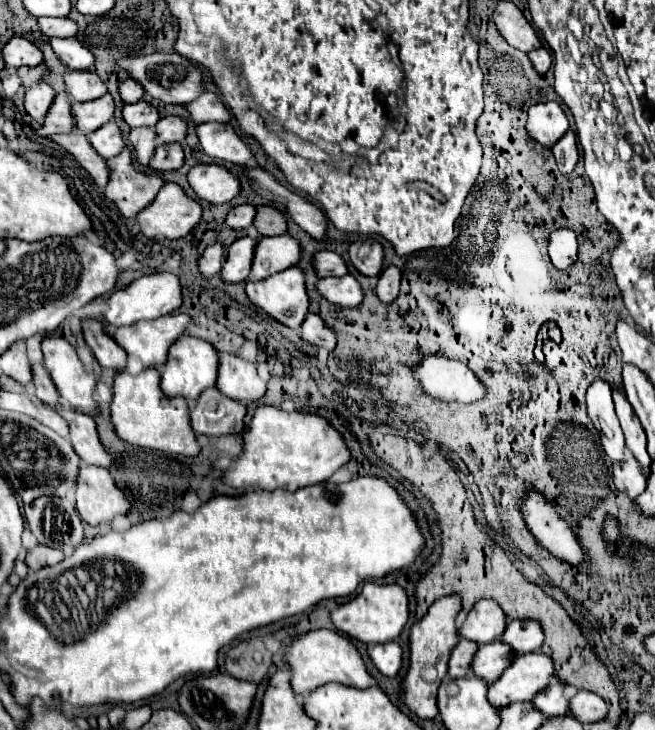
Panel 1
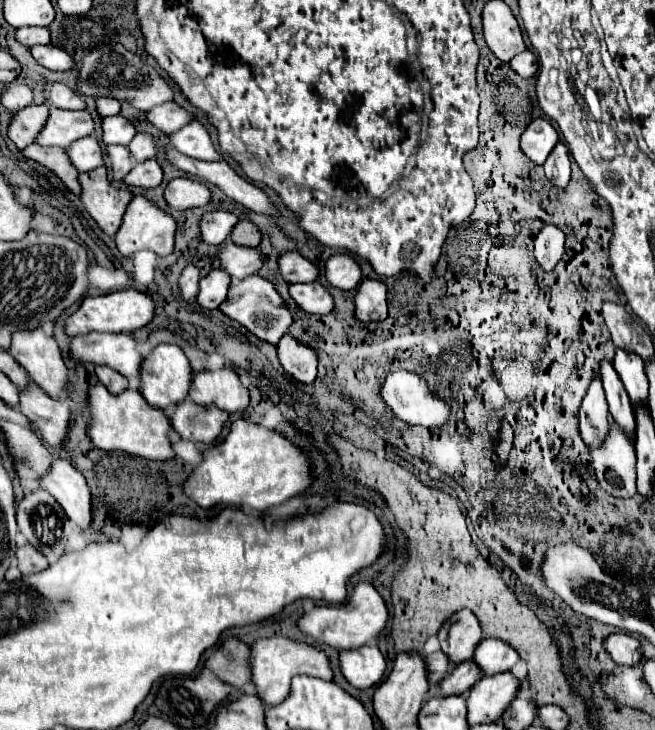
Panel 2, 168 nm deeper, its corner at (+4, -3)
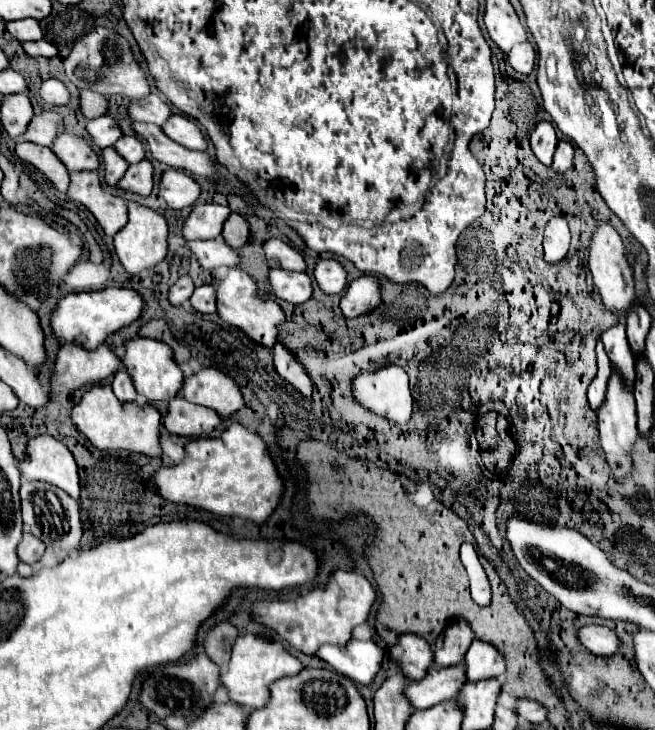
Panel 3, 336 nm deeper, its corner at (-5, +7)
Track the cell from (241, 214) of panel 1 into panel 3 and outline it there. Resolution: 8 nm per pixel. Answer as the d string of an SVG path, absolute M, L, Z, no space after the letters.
M201 204L195 206L183 226L183 236L187 240L211 240L219 238L223 232L223 224L231 214L229 206L221 204Z

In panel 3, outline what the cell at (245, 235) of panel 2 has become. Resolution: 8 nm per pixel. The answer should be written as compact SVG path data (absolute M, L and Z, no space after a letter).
M231 214L227 224L223 226L223 238L227 238L227 244L231 244L231 248L241 248L243 244L247 244L251 230L249 230L249 222L241 216L241 214Z

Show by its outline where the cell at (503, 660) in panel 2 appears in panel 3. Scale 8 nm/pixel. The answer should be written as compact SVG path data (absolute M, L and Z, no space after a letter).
M475 638L471 648L467 650L465 664L467 664L467 680L471 682L499 678L507 668L503 652L499 652L495 644L489 644L479 638Z

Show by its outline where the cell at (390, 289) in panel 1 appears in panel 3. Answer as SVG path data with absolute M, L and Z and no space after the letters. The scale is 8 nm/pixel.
M367 274L367 276L353 280L347 286L339 306L343 310L343 316L357 318L361 314L371 312L379 304L381 304L381 284L379 284L377 276Z

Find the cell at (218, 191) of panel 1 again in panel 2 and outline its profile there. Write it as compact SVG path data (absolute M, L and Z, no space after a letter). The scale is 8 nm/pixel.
M174 178L164 190L164 200L172 210L190 210L210 202L210 192L202 182L190 178Z

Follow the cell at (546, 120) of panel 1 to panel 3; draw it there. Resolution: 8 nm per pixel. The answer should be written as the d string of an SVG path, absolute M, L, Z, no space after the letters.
M547 120L539 122L539 124L535 126L535 130L531 132L529 140L531 140L531 148L533 148L535 156L537 156L545 166L549 166L551 160L553 160L555 146L557 146L557 142L559 142L559 140L557 140L555 126L553 126L551 122L547 122Z

